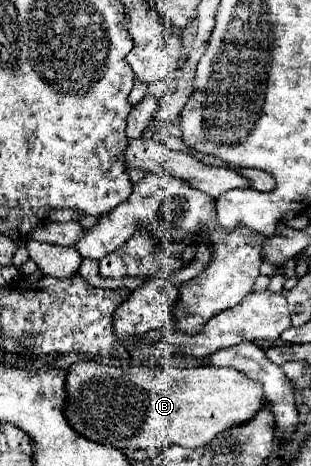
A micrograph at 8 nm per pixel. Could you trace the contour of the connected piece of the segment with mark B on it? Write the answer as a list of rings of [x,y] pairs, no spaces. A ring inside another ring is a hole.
[[[80,360],[68,368],[66,376],[66,418],[70,426],[98,444],[110,444],[114,448],[142,448],[142,450],[162,450],[170,444],[184,448],[208,446],[218,434],[246,424],[256,412],[266,404],[262,386],[244,372],[234,368],[214,368],[214,366],[194,366],[194,368],[174,368],[174,366],[106,366],[96,360]]]

